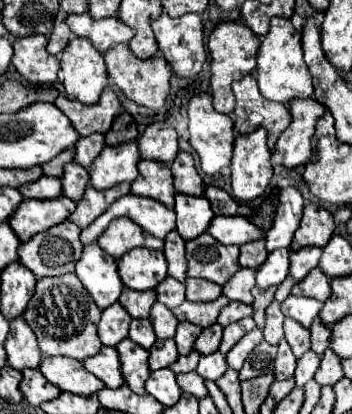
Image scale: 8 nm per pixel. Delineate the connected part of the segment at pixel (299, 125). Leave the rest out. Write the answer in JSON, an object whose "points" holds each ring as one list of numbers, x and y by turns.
{"points":[[295,98,289,102,291,124,281,132,275,150,283,156,285,168,295,168,305,164,313,156,311,136,315,132,315,122,323,114,323,104,313,98]]}

